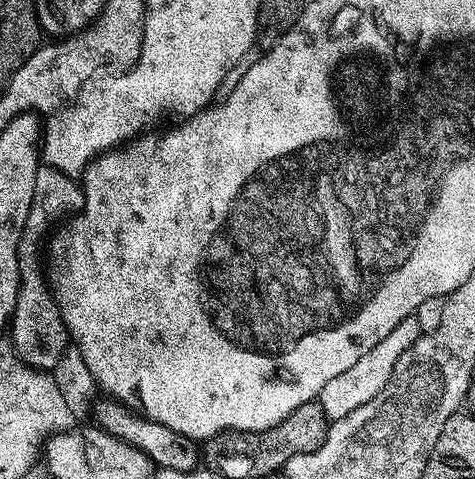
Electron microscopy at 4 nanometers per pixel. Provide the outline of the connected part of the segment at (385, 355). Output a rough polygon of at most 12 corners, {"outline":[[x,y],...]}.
{"outline":[[400,320],[372,352],[324,384],[316,401],[337,420],[388,384],[419,336]]}

